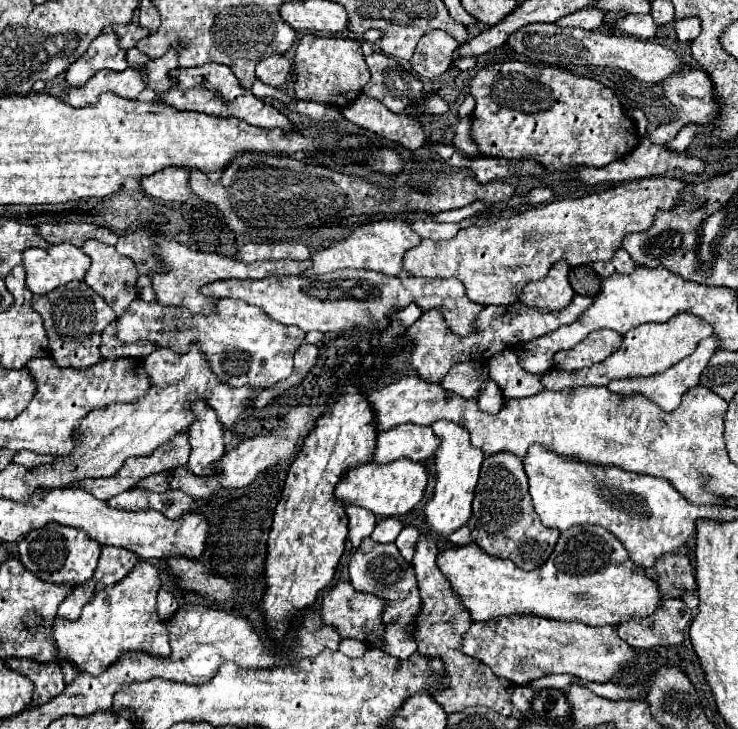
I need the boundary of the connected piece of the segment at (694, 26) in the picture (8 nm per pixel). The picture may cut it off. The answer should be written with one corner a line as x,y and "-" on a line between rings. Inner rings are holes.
686,17
674,23
676,27
676,35
682,43
690,43
700,35
700,21
696,17

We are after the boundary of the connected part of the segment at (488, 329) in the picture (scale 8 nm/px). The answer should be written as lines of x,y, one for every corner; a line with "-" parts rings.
576,295
572,299
572,303
558,313
530,309
530,307
522,305
520,301
516,301
514,305
508,305
508,307
486,307
478,315
478,321
476,321
478,333
470,335
470,337
454,337
450,333
450,329
446,329
446,323
442,321
442,313
432,309
430,313
422,313
422,317
412,327
408,327
404,333
404,339
412,341
408,365
418,373
420,379
424,379
428,383
442,383
444,375
448,373
448,369
452,365
464,363
464,361
488,361
494,353
500,353
508,347
538,339
550,331
556,331
562,325
570,325
590,307
590,303
592,303
590,297

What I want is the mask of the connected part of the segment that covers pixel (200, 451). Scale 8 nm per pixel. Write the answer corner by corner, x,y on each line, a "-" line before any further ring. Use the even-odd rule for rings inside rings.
190,397
194,401
194,413
198,413
198,421
190,425
190,461
188,469
194,475
212,475
214,463
220,461
224,455
224,441
222,441
222,425
216,419
214,409
208,405
202,405
198,397

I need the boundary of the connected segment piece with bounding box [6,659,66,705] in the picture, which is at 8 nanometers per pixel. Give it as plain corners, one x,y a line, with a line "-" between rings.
6,661
6,665
14,671
24,673
34,683
34,703
42,705
48,703
52,697
62,693
66,687
62,681
62,671
58,669
58,663
38,663
38,661

